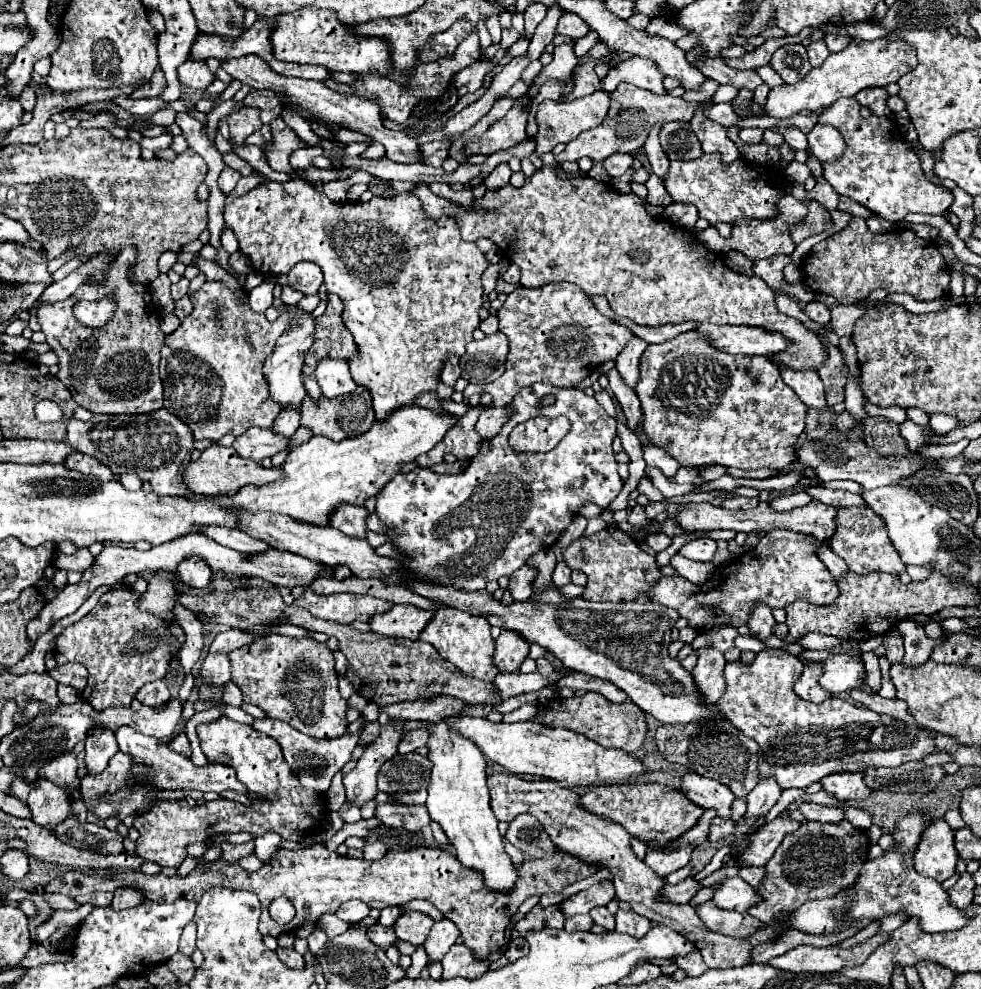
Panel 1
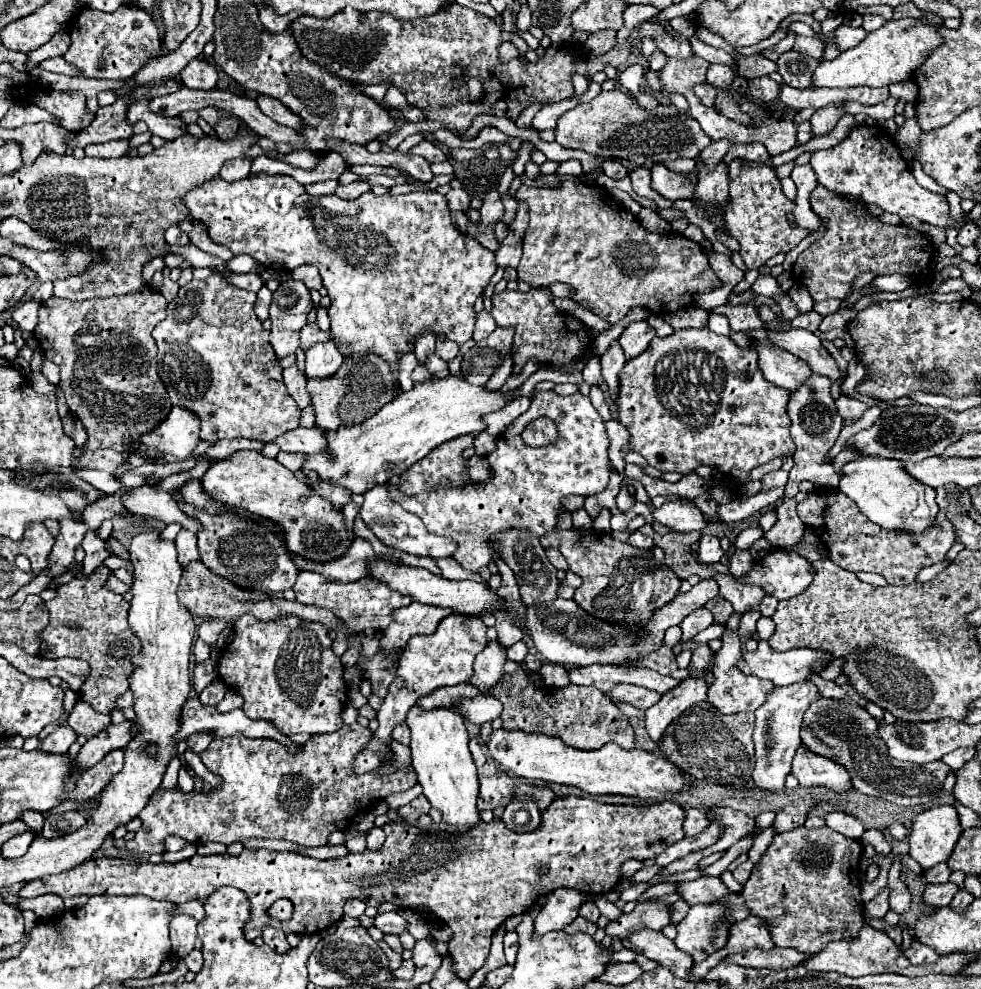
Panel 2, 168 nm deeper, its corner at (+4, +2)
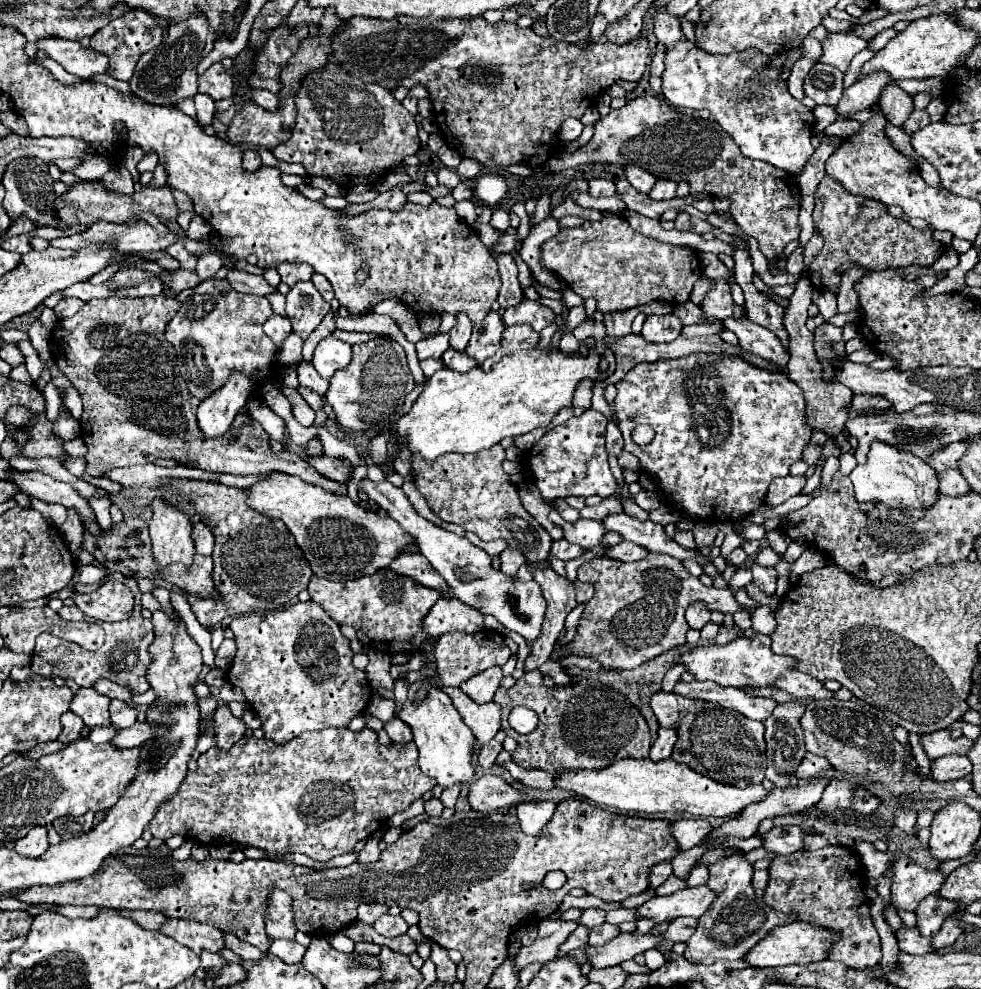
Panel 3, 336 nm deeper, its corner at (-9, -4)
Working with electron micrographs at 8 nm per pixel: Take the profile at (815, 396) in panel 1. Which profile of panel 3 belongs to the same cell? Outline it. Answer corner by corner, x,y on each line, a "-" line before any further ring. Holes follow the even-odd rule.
745,316
743,318
727,318
727,320
723,320
723,326
737,334
739,346
745,352
751,352
751,354
767,360
769,364
777,366
779,370
783,370
787,366
789,352
771,330
767,330
759,324
753,324

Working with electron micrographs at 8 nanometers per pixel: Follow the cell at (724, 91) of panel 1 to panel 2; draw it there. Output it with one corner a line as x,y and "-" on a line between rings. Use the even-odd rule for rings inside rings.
712,64
708,68
708,84
716,86
716,88
722,88
722,90
728,90
730,84
734,80
734,68
732,66
726,66
726,64

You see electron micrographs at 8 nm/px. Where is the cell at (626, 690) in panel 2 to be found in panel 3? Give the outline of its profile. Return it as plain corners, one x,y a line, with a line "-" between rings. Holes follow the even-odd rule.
655,692
651,696
651,708
660,726
679,724
679,740
673,748
673,760
691,766
697,774
709,776
715,782
729,786
749,786
763,782
765,764
765,740
763,722
753,722
739,712
731,712
719,704
707,704
705,700
691,700
675,693

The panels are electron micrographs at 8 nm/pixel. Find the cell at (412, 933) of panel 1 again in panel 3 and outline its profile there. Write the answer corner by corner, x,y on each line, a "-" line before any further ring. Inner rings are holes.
383,914
375,924
373,928
381,934
381,936
387,936
387,938
393,938
393,936
401,936
407,932
409,924
401,918
401,916
391,916
391,914

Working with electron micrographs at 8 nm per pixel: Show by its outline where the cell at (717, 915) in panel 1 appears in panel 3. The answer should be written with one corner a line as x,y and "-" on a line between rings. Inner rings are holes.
791,922
785,926
775,926
771,932
767,932
765,938
761,938
745,956
745,962
749,966
757,968
775,968
775,966
787,966
787,964
807,964
815,960
827,958
827,948
837,940
833,932
827,932
815,924
805,922

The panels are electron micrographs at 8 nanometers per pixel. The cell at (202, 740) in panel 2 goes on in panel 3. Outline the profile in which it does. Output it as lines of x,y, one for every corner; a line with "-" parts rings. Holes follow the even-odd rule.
225,704
215,710
213,722
215,722
215,744
221,750
231,748
247,730
245,722
235,718

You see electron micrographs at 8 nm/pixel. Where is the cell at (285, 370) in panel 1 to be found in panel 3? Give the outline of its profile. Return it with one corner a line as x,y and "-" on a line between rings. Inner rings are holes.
297,282
287,294
287,316
293,322
293,332
301,338
307,338
325,314
331,312
329,302
319,296
317,288
311,282

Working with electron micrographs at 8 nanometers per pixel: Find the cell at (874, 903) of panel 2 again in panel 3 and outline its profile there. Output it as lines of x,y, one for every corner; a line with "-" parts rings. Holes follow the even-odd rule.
907,854
897,856
893,866
895,876
891,884
891,904
897,910
915,910
925,896
935,894
945,882
941,872
923,870

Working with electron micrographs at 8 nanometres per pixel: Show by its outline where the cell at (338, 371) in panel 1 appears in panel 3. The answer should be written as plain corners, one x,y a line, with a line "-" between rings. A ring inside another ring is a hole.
331,336
323,338
317,348
315,348
315,354
313,354
313,366
315,370
323,376
323,378
331,378
337,370
341,368
347,368
351,362
351,346
341,342
341,340
335,340

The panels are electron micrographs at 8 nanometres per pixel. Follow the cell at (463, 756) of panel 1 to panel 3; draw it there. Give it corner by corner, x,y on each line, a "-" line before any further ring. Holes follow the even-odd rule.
417,684
409,686
409,698
399,714
399,718
411,726
413,730
413,742
419,748
419,768
437,780
437,784
447,790
453,784
459,784
461,788
465,784
471,784
477,778
475,762
473,762
473,744
475,736
465,726
465,722
459,718
459,712
453,708
451,698
443,690
429,690
423,704
413,706
411,700
415,696

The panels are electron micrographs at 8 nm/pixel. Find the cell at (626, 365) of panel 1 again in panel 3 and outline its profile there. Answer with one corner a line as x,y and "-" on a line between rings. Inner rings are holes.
665,314
665,316
647,316
641,336
647,342
673,342
675,338
679,338
683,324
679,322
679,318
675,314

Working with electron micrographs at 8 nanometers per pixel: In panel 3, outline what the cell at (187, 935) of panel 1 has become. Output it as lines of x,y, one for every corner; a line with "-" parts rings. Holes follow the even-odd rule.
171,918
163,924
161,932
175,938
179,944
191,948
195,954
201,954
205,950
207,952
219,952
221,948
225,948
221,930
217,930
209,924
199,924
195,920

